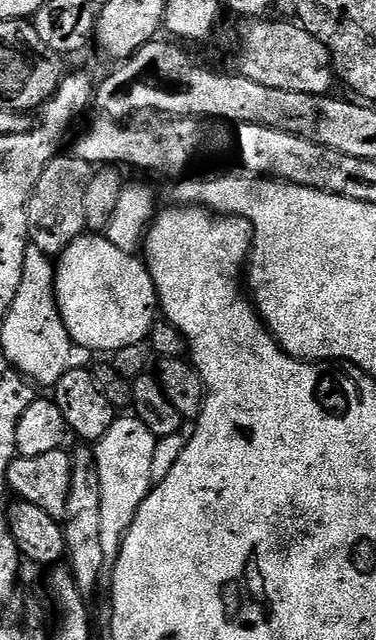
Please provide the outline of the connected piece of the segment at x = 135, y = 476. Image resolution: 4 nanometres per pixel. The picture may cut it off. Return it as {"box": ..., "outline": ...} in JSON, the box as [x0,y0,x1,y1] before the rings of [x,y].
{"box":[93,416,157,576],"outline":[[[120,416],[113,423],[107,436],[103,437],[93,449],[97,463],[99,483],[102,490],[102,552],[104,576],[112,576],[118,563],[122,543],[126,533],[130,531],[143,503],[153,488],[151,467],[155,455],[157,439],[136,416]]]}

